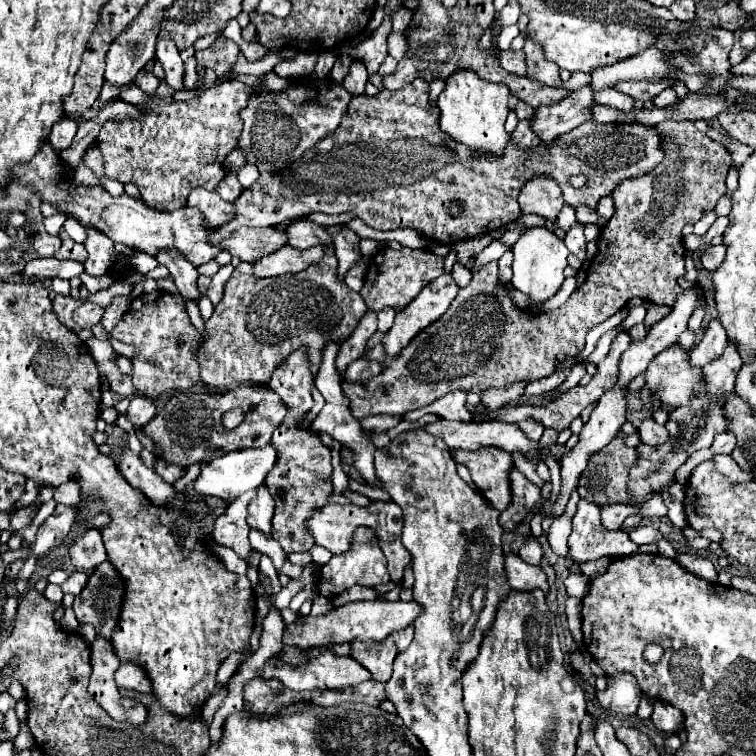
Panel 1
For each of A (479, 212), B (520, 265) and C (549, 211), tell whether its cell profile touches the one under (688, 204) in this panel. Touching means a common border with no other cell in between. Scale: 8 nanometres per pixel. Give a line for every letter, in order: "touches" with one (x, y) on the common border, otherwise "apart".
A: touches (646, 172)
B: touches (532, 314)
C: apart

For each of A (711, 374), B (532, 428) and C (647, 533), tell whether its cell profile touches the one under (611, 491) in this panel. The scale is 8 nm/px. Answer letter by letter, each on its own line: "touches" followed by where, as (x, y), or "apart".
A: touches (628, 476)
B: apart
C: apart

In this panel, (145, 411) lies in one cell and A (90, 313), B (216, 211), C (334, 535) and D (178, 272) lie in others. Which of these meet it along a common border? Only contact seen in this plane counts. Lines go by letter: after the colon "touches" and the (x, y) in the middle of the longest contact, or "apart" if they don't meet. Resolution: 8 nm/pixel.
A: apart
B: apart
C: apart
D: apart

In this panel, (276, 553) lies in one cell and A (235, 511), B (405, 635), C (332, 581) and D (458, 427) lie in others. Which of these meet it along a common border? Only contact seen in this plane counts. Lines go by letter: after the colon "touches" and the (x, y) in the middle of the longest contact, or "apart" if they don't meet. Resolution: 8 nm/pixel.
A: touches (249, 541)
B: apart
C: apart
D: apart

